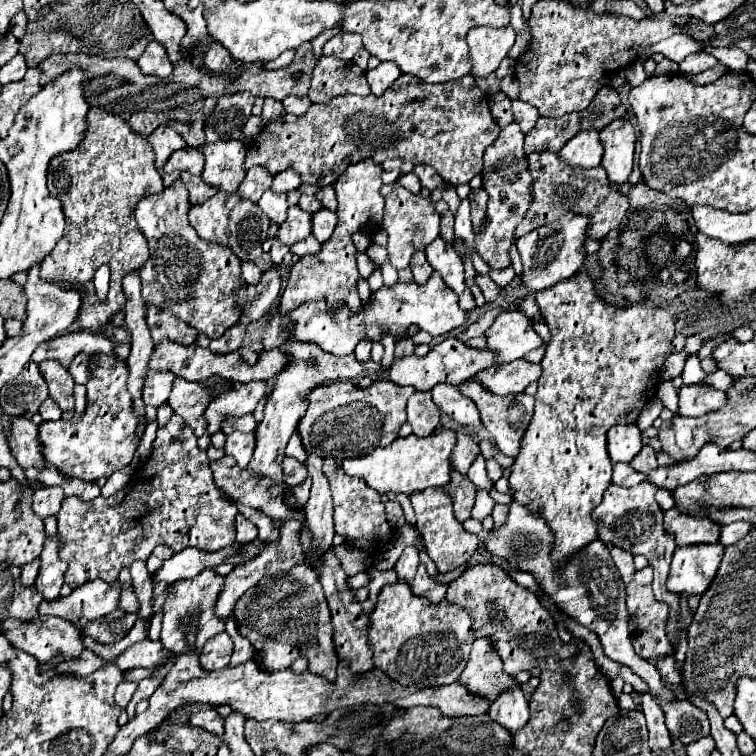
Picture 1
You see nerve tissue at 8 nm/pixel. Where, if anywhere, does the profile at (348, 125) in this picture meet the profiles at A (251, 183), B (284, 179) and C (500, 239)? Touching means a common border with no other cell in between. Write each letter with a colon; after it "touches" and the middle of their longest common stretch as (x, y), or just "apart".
A: touches (260, 168)
B: touches (290, 170)
C: touches (487, 146)

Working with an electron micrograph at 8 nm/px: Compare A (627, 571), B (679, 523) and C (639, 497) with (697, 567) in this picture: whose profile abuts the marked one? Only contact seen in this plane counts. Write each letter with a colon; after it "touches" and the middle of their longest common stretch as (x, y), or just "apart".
A: apart
B: touches (698, 544)
C: touches (668, 573)

